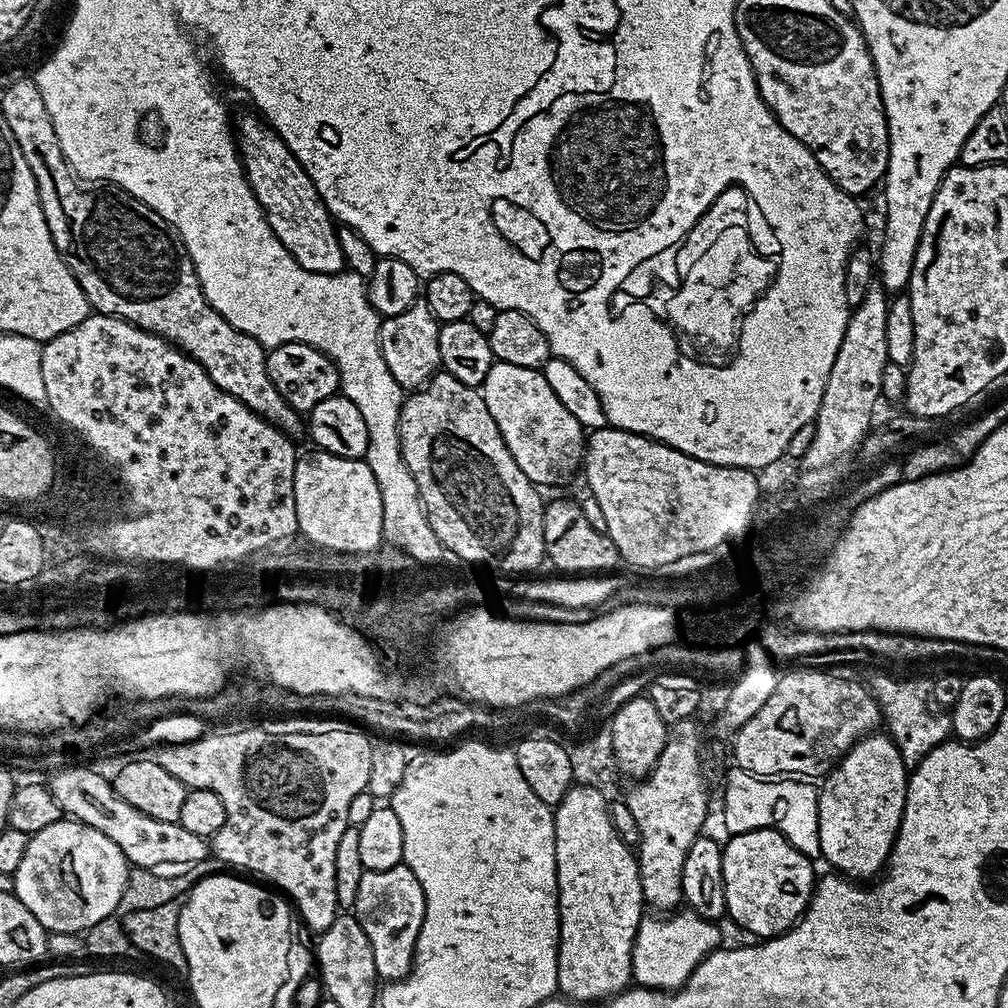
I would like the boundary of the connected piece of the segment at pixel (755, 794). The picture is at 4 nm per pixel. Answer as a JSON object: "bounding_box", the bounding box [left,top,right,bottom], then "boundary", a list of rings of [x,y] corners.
{"bounding_box":[724,767,820,856],"boundary":[[[733,767],[724,784],[725,833],[749,832],[755,828],[772,828],[780,832],[803,856],[820,856],[818,838],[818,792],[800,778],[761,778]]]}

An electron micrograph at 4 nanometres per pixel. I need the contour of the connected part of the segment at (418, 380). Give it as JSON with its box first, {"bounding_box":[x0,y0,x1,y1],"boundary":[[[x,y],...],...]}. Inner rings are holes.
{"bounding_box":[378,302,441,390],"boundary":[[[418,302],[410,306],[410,310],[402,310],[397,316],[385,316],[379,321],[378,335],[382,358],[386,362],[386,370],[398,382],[398,386],[405,390],[423,388],[431,376],[435,376],[441,367],[438,354],[438,334],[440,321],[437,320],[427,304]]]}

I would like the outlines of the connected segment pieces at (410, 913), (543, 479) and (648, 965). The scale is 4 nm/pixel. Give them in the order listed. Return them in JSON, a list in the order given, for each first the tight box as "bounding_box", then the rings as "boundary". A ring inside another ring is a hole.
[{"bounding_box":[354,862,424,982],"boundary":[[[402,862],[390,870],[366,870],[358,882],[354,915],[373,947],[377,977],[384,982],[401,980],[412,968],[424,917],[422,886],[407,864]]]},{"bounding_box":[480,361,586,488],"boundary":[[[493,361],[480,393],[507,449],[532,484],[540,488],[564,484],[579,471],[586,447],[585,429],[555,397],[543,371]]]},{"bounding_box":[632,910,721,990],"boundary":[[[691,910],[671,914],[648,914],[641,919],[632,939],[632,978],[639,987],[675,990],[682,987],[690,974],[711,952],[721,947],[721,925],[702,918]]]}]

